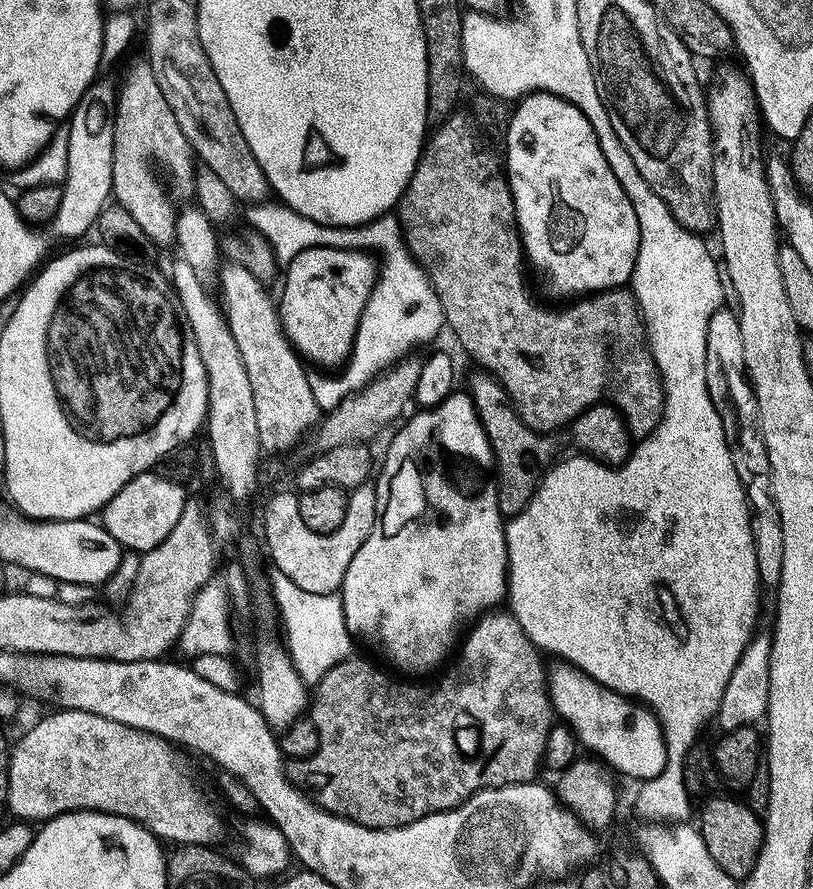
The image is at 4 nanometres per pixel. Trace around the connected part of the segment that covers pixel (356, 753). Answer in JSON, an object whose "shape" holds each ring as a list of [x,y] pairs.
{"shape":[[[508,610],[485,612],[467,629],[459,645],[459,652],[460,657],[456,661],[455,659],[451,661],[453,664],[448,676],[442,677],[433,688],[427,688],[424,684],[407,684],[404,680],[395,680],[391,676],[393,675],[391,671],[383,672],[378,665],[363,660],[357,654],[348,655],[344,660],[338,661],[332,669],[326,670],[321,680],[315,683],[314,691],[310,696],[310,718],[320,735],[320,744],[316,747],[313,756],[307,756],[305,760],[289,759],[285,763],[284,773],[288,776],[289,782],[319,808],[333,812],[335,816],[341,816],[344,820],[353,820],[355,824],[361,824],[367,828],[401,828],[435,812],[449,812],[451,808],[457,808],[459,804],[469,800],[472,795],[481,792],[484,788],[495,788],[507,784],[527,784],[535,781],[536,771],[544,764],[546,742],[554,723],[552,699],[548,697],[545,657],[536,647],[535,642],[526,634],[526,630],[522,630],[516,617]]]}

